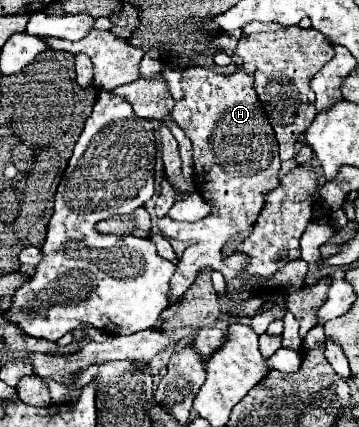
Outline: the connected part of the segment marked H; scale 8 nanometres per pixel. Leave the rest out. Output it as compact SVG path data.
M187 68L181 80L185 98L175 104L171 118L183 128L193 144L195 180L201 180L201 194L211 200L213 212L203 218L199 242L189 246L179 258L171 278L169 304L179 302L203 268L217 268L223 260L221 248L233 236L247 232L259 214L251 210L263 208L263 192L279 184L279 148L275 132L253 92L253 76L237 68L233 74L215 74L207 68Z

